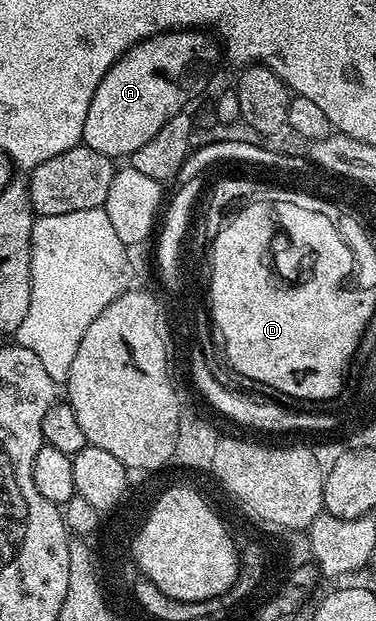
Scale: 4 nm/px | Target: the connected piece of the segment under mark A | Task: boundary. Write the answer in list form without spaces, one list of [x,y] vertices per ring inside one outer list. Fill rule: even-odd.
[[[179,29],[167,33],[157,33],[154,37],[148,37],[146,41],[140,41],[135,47],[131,47],[124,55],[117,60],[115,64],[107,71],[107,75],[103,75],[103,79],[99,83],[99,87],[95,91],[95,95],[91,99],[91,107],[87,111],[87,119],[83,130],[83,143],[87,147],[91,147],[95,151],[99,151],[103,155],[114,159],[128,158],[130,153],[139,151],[139,147],[143,147],[143,143],[147,143],[147,139],[151,139],[151,135],[155,135],[155,131],[159,131],[159,127],[163,127],[163,123],[167,123],[167,119],[171,119],[176,113],[182,112],[186,108],[185,105],[192,97],[197,97],[209,85],[209,76],[213,73],[213,64],[216,63],[217,57],[219,61],[219,45],[216,40],[208,41],[206,34],[201,31],[190,31],[188,29]]]

